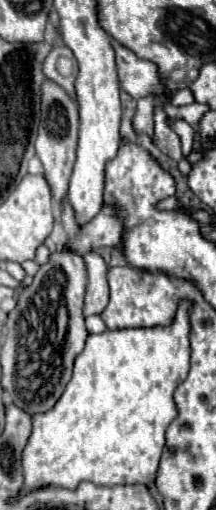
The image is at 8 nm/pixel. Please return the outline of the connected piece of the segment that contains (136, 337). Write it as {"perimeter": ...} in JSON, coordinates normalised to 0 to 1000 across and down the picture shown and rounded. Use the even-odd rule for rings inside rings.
{"perimeter":[[[843,586],[796,633],[769,641],[491,645],[398,665],[398,680],[352,700],[333,743],[269,790],[148,822],[148,853],[102,892],[111,967],[185,951],[352,959],[370,943],[435,943],[444,951],[713,947],[769,869],[769,837],[824,814],[806,767],[880,720],[880,606],[889,594]]]}

